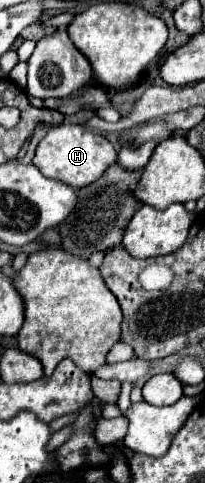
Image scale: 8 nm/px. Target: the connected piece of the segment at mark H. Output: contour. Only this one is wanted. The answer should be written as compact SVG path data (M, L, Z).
M62 123L58 127L52 127L38 143L32 163L44 173L44 177L58 179L66 185L72 185L74 189L82 189L100 179L102 173L116 163L116 149L104 135L96 131L84 129L82 125Z

